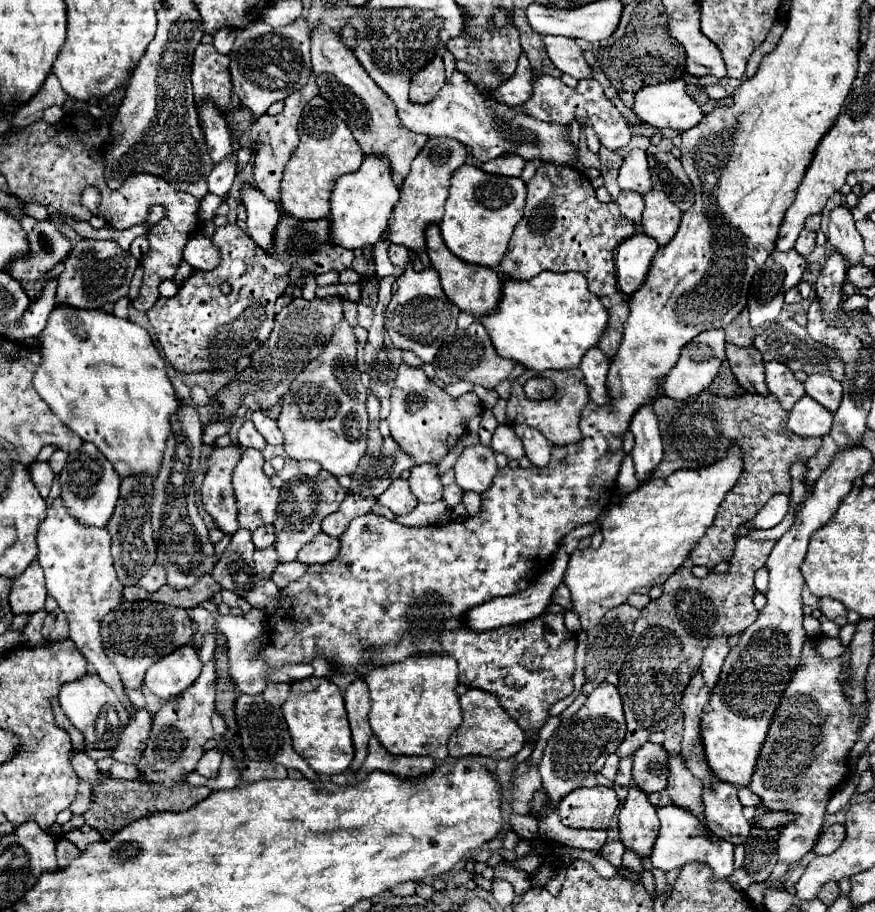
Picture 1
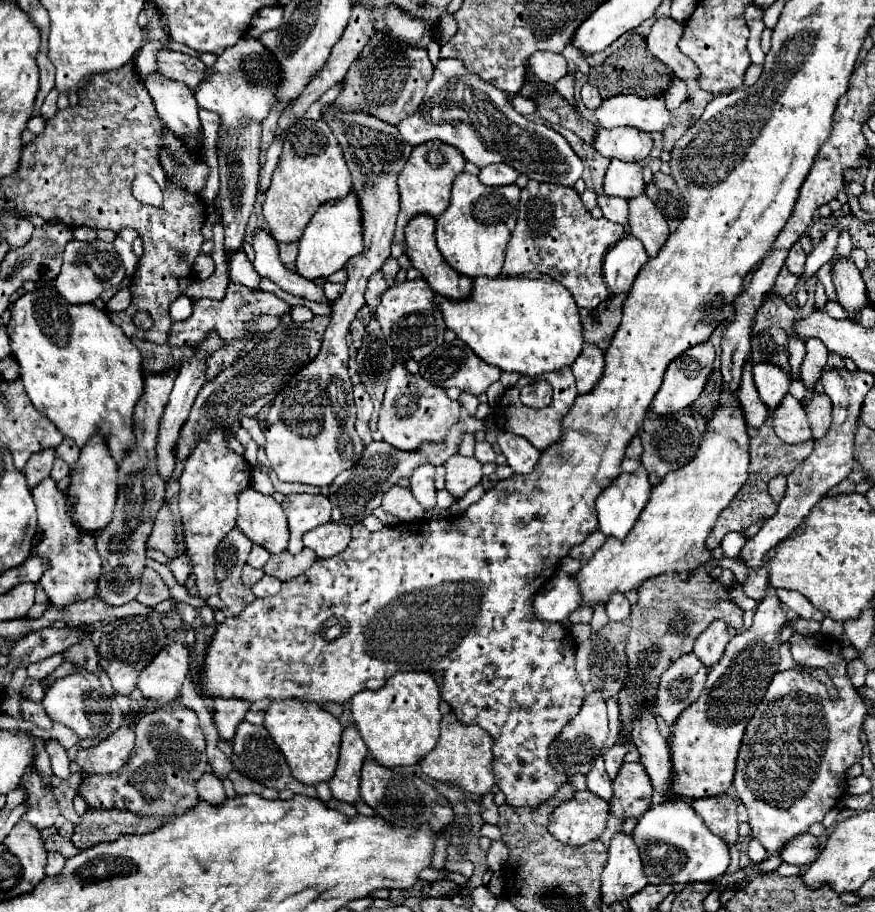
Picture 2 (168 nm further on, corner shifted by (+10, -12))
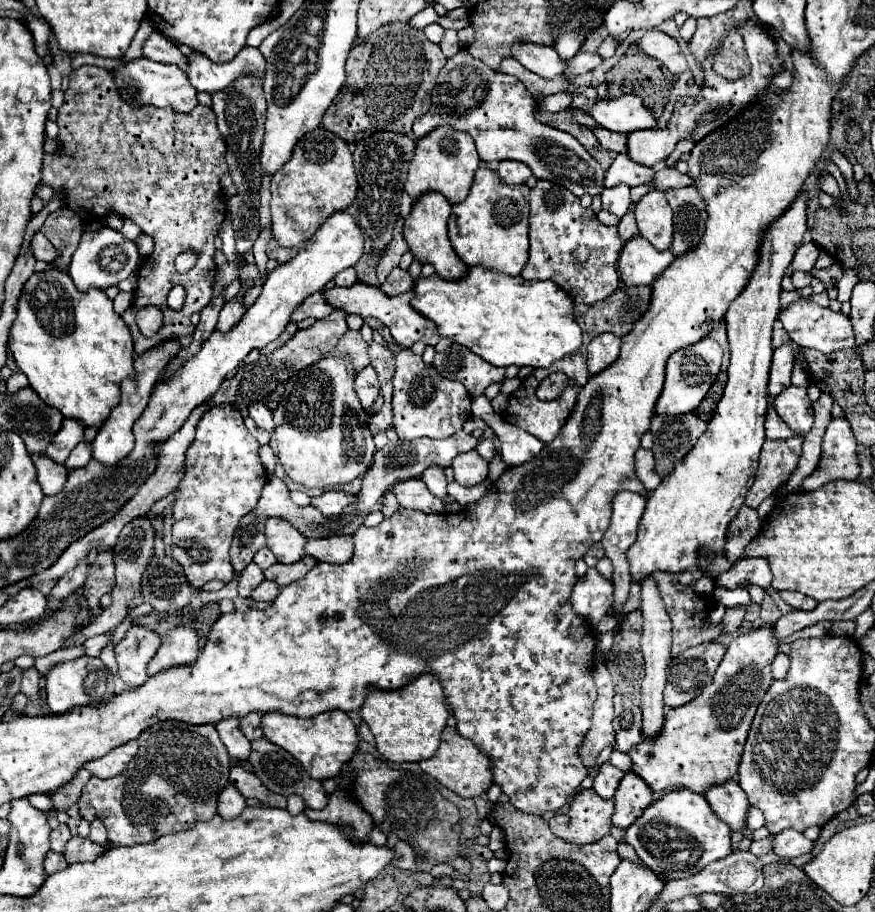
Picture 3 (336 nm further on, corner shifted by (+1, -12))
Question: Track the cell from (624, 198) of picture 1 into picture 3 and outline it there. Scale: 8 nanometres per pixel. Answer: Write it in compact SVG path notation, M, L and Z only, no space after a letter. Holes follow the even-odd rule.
M620 184L616 188L604 188L602 190L602 208L612 212L614 216L622 218L630 206L630 186Z

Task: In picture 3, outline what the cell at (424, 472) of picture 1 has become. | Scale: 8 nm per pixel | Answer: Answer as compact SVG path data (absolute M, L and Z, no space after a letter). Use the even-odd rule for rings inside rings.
M430 466L426 468L426 472L422 474L422 480L426 484L426 488L438 496L440 500L444 500L448 494L446 494L446 476L444 476L444 468L438 468L438 466Z

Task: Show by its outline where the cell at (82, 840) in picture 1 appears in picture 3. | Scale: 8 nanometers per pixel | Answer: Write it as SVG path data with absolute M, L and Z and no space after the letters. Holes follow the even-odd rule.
M60 824L60 826L58 826L56 830L52 830L52 834L50 834L52 850L54 850L54 852L64 852L64 848L66 848L66 844L68 844L70 838L72 838L72 834L70 834L68 826L66 826L66 824Z

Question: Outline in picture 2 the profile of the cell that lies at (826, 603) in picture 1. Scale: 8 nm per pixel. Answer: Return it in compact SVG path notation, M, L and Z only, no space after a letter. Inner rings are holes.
M777 590L777 598L781 600L781 604L785 604L787 608L791 608L793 612L797 612L801 618L807 618L807 620L817 620L821 622L825 616L799 592L793 592L793 590Z

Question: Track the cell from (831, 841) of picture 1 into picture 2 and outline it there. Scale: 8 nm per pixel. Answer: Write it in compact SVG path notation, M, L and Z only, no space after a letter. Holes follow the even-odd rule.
M811 834L795 836L795 840L789 840L789 844L785 844L785 848L781 850L781 858L783 858L785 862L797 864L797 866L807 866L807 864L811 864L817 856L819 856L817 838L811 836Z

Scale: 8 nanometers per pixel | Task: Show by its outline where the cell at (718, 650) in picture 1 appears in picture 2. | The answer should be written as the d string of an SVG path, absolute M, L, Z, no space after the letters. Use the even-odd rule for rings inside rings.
M715 620L713 624L709 624L709 628L705 628L705 632L701 632L701 636L697 636L693 652L707 668L711 668L713 664L717 664L717 660L721 660L727 642L729 626L723 620Z

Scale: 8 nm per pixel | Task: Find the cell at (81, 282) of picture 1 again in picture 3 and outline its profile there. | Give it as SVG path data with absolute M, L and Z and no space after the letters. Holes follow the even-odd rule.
M102 228L98 232L84 232L78 250L72 256L68 266L68 274L72 276L78 292L88 292L90 288L106 290L110 286L118 286L118 282L126 280L138 262L138 248L134 242L126 240L120 232L112 228Z

